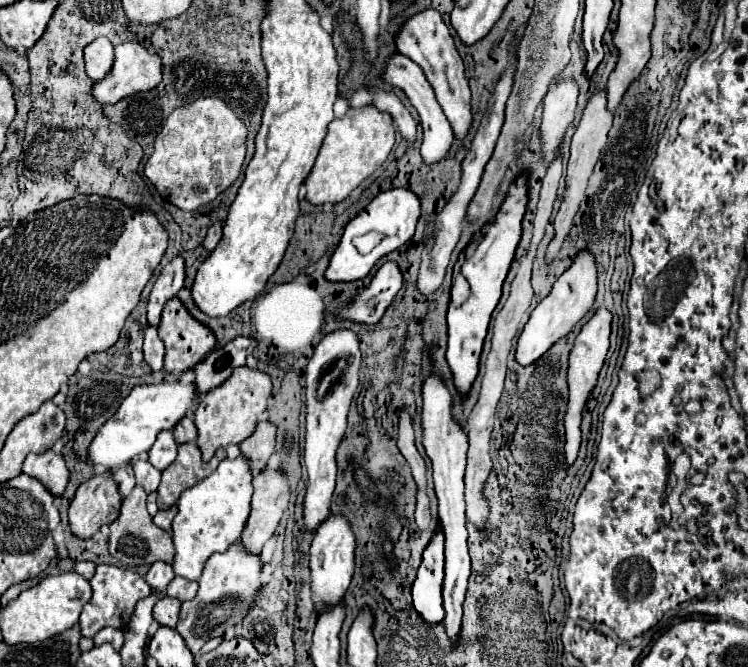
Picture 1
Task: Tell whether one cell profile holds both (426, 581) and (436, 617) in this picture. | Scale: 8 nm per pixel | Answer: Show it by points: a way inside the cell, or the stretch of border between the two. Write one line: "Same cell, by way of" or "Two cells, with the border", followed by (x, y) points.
Same cell, by way of (427, 599)

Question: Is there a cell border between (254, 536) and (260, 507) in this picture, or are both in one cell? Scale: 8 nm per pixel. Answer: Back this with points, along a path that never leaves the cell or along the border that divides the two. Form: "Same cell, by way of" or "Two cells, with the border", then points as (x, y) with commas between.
Same cell, by way of (262, 522)

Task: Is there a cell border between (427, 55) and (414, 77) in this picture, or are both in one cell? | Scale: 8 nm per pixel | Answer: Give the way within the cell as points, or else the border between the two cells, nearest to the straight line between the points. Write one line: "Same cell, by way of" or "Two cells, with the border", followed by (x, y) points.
Two cells, with the border (397, 51), (415, 61), (423, 69), (427, 81), (433, 86), (436, 93), (438, 104), (443, 108), (449, 120)

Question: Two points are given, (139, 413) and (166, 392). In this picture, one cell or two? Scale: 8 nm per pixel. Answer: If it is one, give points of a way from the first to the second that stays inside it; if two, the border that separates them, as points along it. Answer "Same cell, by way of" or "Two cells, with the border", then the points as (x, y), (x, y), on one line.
Same cell, by way of (143, 411)

